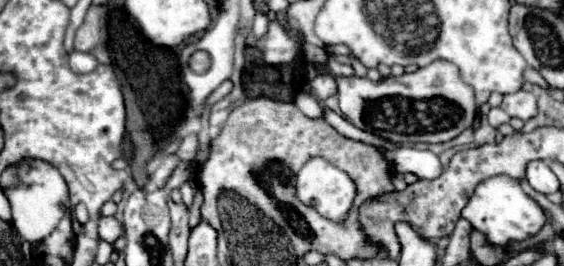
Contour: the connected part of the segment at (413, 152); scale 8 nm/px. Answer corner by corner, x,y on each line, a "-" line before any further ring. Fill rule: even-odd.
378,145
374,147
390,165
390,169
396,173
412,173
418,179
434,179
442,173
442,163
438,155
434,155
428,149
414,149
414,147
384,149

